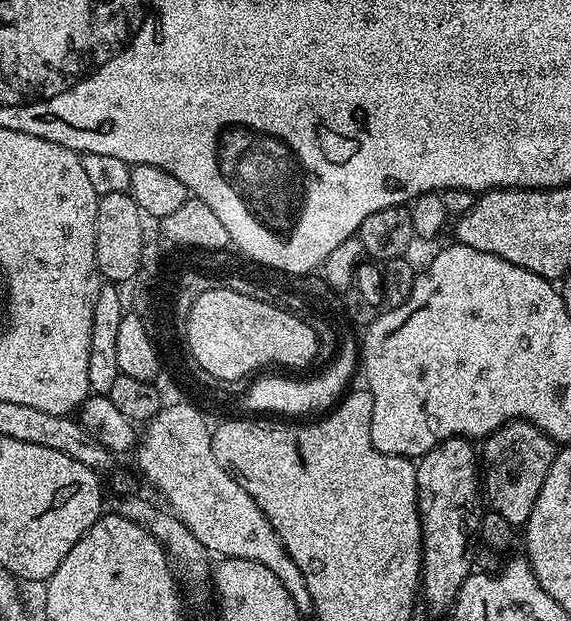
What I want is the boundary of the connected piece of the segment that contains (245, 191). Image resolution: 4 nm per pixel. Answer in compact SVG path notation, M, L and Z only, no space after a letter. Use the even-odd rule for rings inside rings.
M226 121L226 125L218 125L214 132L214 170L222 181L226 181L227 189L234 190L235 198L248 207L248 216L254 217L254 222L262 225L271 237L278 237L278 241L290 241L290 237L294 237L298 225L302 225L302 217L306 217L306 201L310 201L312 179L310 165L302 161L302 153L298 153L296 143L290 142L283 133L274 133L274 129L262 129L262 125Z

